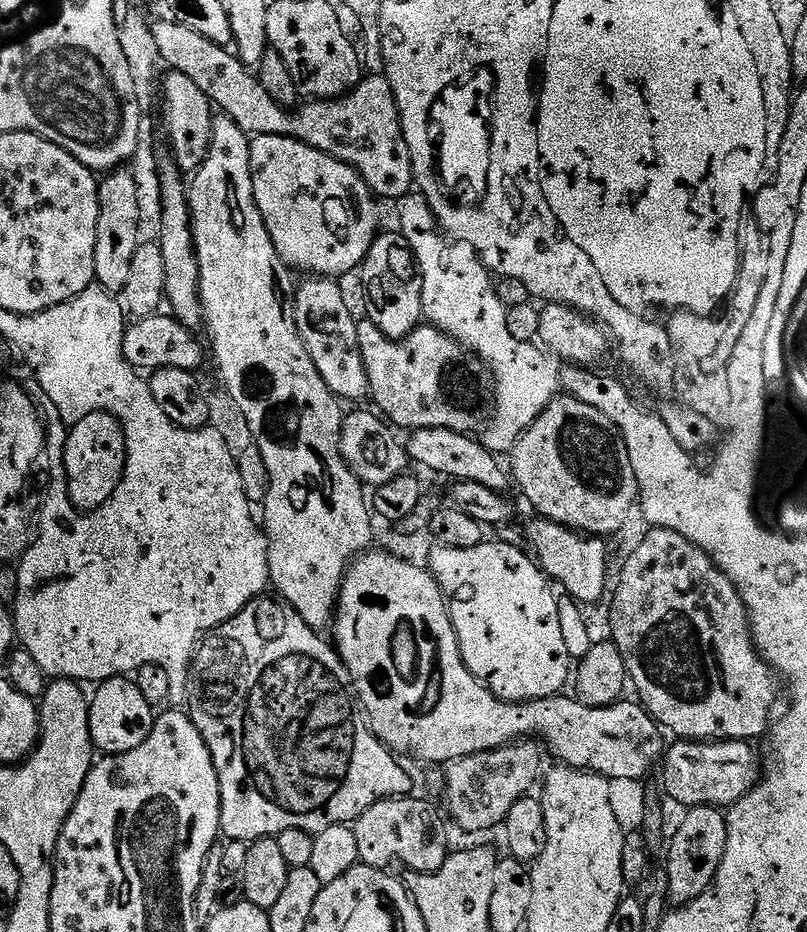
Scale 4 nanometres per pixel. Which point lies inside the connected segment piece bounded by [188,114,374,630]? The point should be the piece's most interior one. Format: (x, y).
(316, 520)

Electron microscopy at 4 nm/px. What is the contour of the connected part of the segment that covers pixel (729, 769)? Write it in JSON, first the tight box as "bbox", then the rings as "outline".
{"bbox":[663,740,762,810],"outline":[[[747,740],[719,742],[676,742],[666,752],[663,761],[666,796],[677,799],[690,808],[718,808],[727,810],[748,795],[762,779],[762,764]]]}

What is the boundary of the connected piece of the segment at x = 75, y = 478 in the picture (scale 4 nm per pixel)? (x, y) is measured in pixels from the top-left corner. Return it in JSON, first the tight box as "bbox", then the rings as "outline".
{"bbox":[62,412,128,513],"outline":[[[91,412],[86,414],[86,418],[71,425],[64,442],[62,476],[68,482],[70,502],[83,513],[94,512],[115,494],[124,477],[124,468],[128,465],[124,428],[110,414]]]}

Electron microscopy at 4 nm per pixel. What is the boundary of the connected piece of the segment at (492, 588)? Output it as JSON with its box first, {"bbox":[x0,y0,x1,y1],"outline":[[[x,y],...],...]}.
{"bbox":[427,542,574,704],"outline":[[[485,542],[478,546],[469,548],[446,548],[443,546],[433,547],[433,552],[429,554],[427,567],[433,576],[436,577],[440,587],[444,589],[447,597],[446,603],[448,613],[452,619],[452,625],[456,631],[456,637],[462,650],[462,658],[466,666],[478,677],[488,689],[499,700],[509,700],[511,704],[529,704],[532,700],[549,700],[552,696],[561,695],[565,691],[564,683],[569,683],[570,669],[573,667],[574,660],[566,650],[565,639],[562,638],[561,623],[559,622],[559,602],[557,593],[552,593],[553,585],[544,574],[544,569],[536,563],[535,559],[527,551],[523,552],[520,548],[515,548],[512,544],[491,544]]]}

